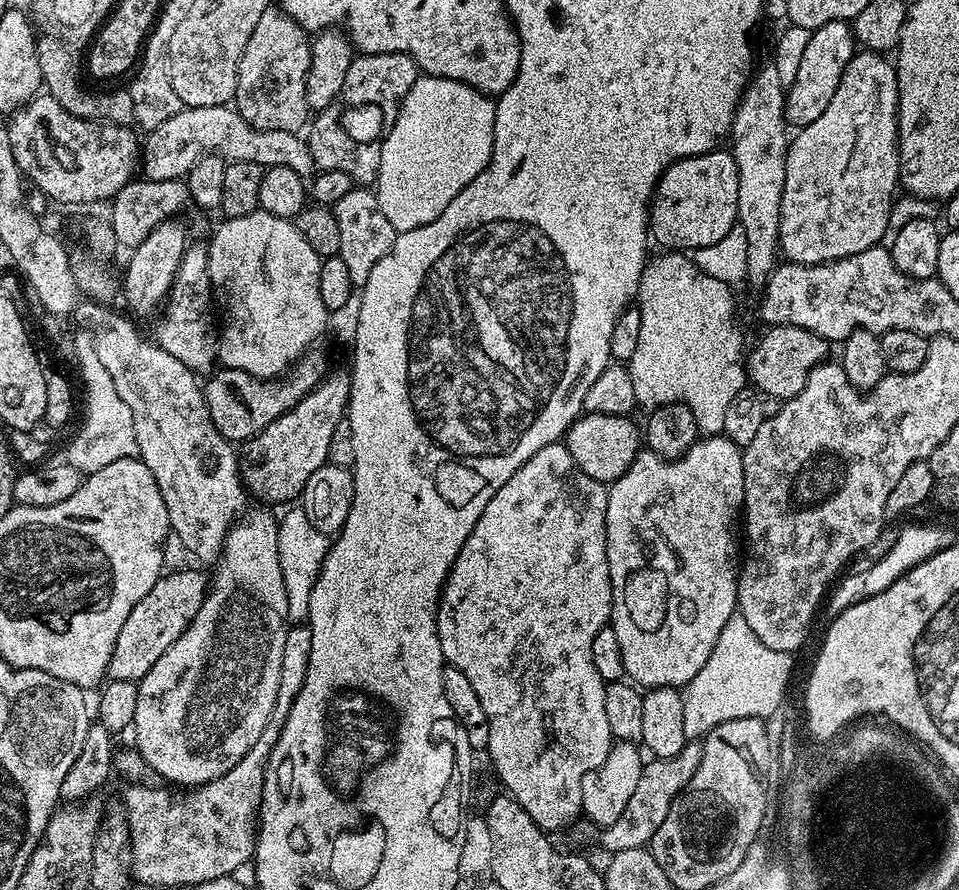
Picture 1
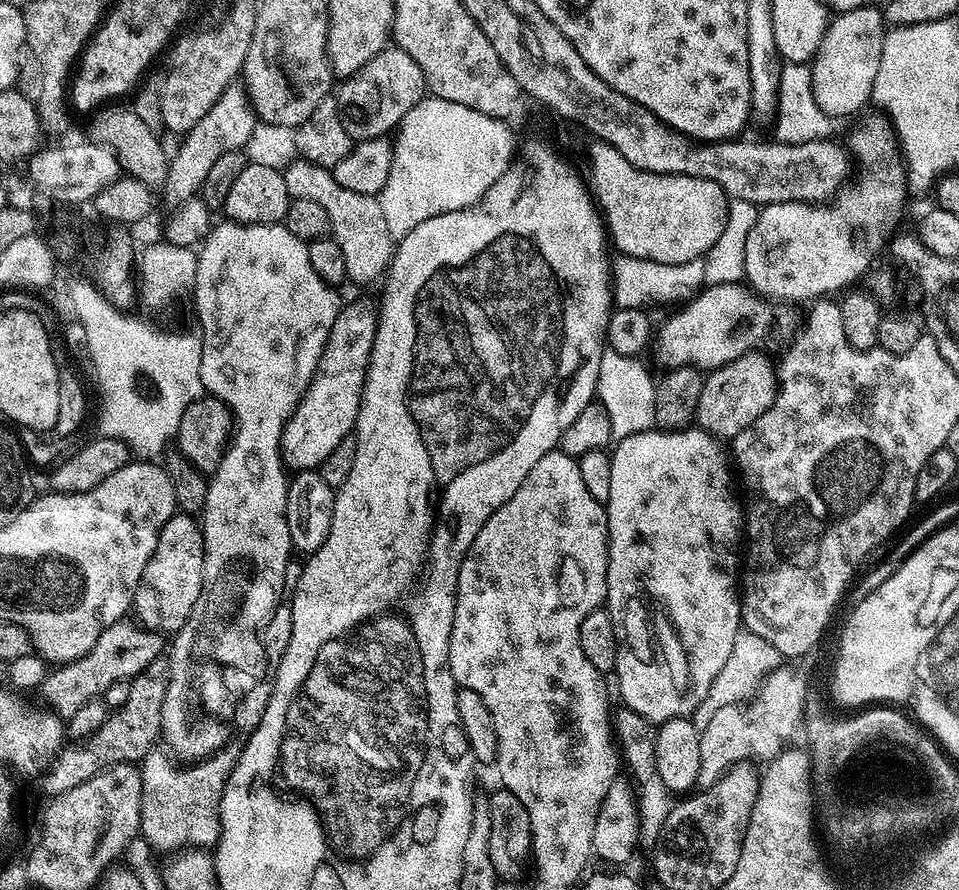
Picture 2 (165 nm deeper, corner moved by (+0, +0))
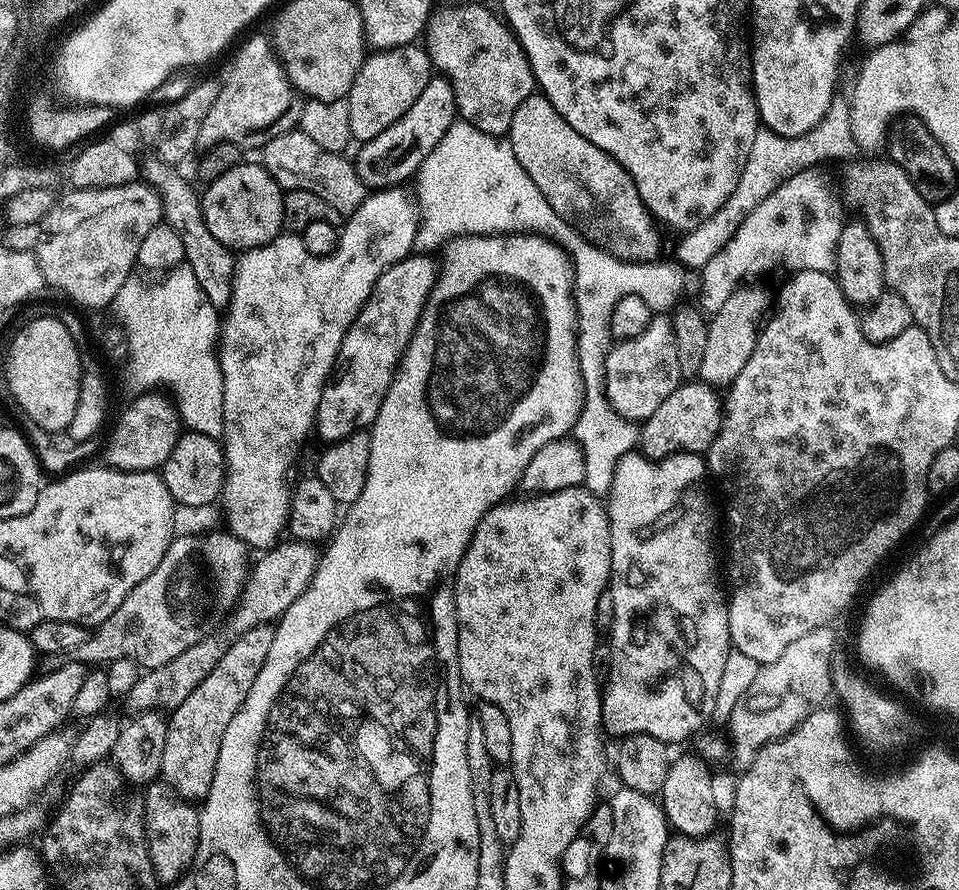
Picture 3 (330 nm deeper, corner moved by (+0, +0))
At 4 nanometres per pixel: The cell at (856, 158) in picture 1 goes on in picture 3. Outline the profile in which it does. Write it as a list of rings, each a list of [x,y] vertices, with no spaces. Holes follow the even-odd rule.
[[[748,287],[737,288],[730,294],[730,298],[726,298],[726,302],[722,302],[717,312],[711,313],[708,320],[706,350],[702,354],[699,374],[699,379],[703,383],[713,386],[721,386],[720,384],[731,386],[754,350],[762,321],[770,308],[770,296],[768,300],[767,294],[762,289]],[[764,311],[766,311],[765,316]]]

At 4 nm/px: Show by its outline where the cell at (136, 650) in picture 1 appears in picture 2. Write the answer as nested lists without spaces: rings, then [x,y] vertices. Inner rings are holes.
[[[131,619],[115,620],[109,628],[102,630],[98,642],[94,642],[94,646],[82,654],[82,658],[53,667],[47,673],[44,683],[39,686],[38,692],[44,695],[44,700],[48,703],[45,705],[57,716],[72,716],[82,706],[86,706],[86,702],[103,697],[107,688],[114,686],[114,682],[131,681],[132,677],[146,670],[146,666],[161,659],[166,644],[160,640],[163,639],[157,633],[137,626]]]

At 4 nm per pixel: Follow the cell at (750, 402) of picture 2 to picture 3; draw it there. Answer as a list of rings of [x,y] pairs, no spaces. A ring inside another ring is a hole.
[[[681,382],[675,390],[660,403],[658,410],[650,414],[639,425],[640,442],[639,451],[644,451],[643,455],[650,460],[661,460],[671,456],[673,452],[694,452],[697,454],[707,453],[708,447],[714,442],[717,432],[720,430],[722,419],[722,396],[715,387],[703,382]]]

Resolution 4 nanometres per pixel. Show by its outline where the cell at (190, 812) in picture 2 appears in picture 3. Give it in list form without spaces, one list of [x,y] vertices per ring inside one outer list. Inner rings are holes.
[[[259,624],[246,634],[238,637],[222,654],[218,666],[202,678],[200,685],[182,702],[182,706],[171,709],[167,717],[166,747],[162,749],[162,766],[159,779],[167,784],[177,796],[189,802],[203,801],[214,782],[214,770],[218,766],[218,750],[222,750],[222,734],[230,726],[230,718],[238,714],[266,654],[270,654],[270,645],[274,643],[275,627],[272,624]]]

